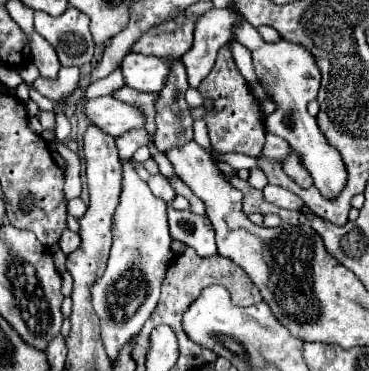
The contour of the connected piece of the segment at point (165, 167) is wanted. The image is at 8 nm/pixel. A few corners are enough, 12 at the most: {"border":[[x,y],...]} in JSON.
{"border":[[154,141],[148,145],[151,157],[157,161],[163,177],[177,177],[169,159],[155,149]]}

